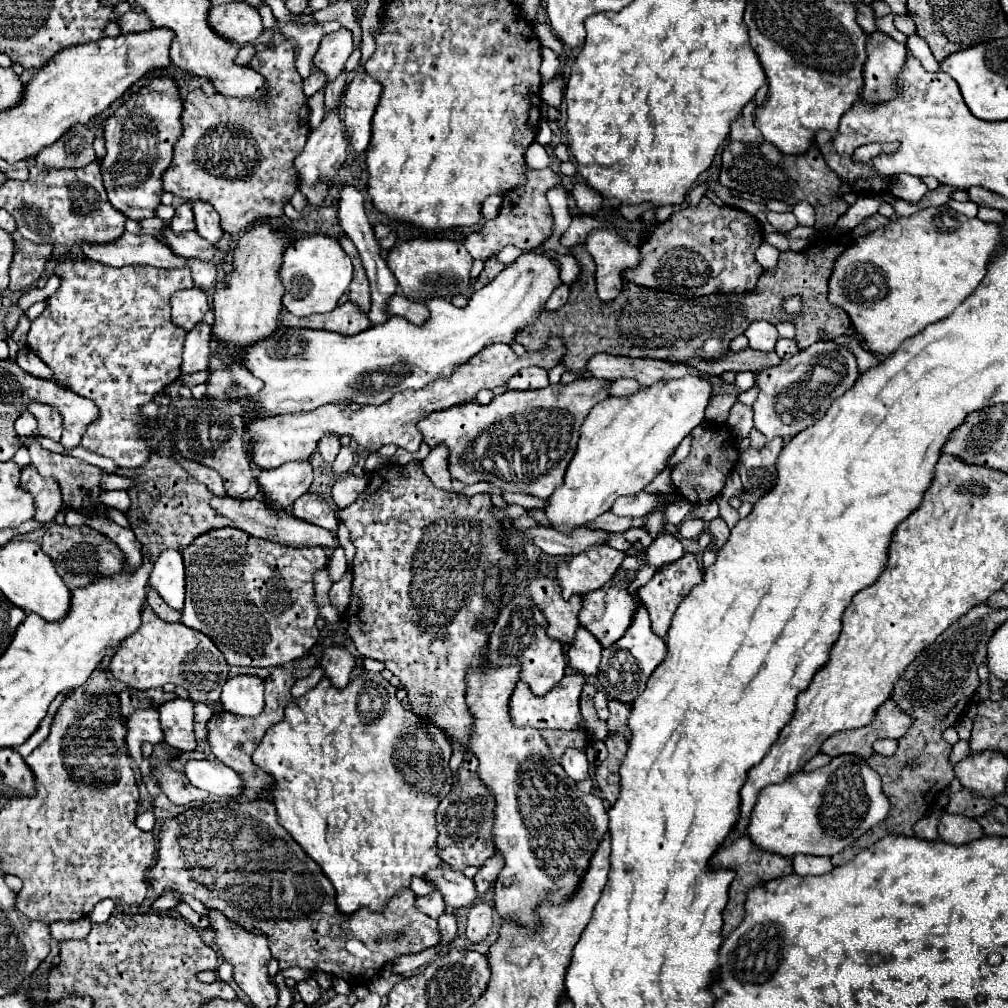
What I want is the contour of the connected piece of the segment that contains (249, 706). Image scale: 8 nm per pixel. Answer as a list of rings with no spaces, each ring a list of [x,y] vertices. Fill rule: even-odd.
[[[237,674],[223,684],[223,710],[239,716],[259,716],[265,706],[265,684],[259,676]]]

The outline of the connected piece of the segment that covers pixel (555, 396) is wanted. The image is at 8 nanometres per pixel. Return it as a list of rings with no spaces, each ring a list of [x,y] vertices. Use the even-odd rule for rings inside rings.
[[[583,378],[571,384],[549,384],[541,390],[529,392],[503,392],[495,396],[487,406],[469,402],[453,406],[449,410],[431,412],[417,424],[425,442],[433,448],[445,442],[451,450],[449,466],[451,476],[475,484],[479,480],[493,482],[509,492],[531,494],[537,498],[549,498],[553,490],[563,482],[567,464],[571,462],[581,424],[595,404],[609,398],[609,380]],[[513,444],[513,480],[505,464],[497,464],[491,450]],[[549,468],[549,470],[547,470]]]

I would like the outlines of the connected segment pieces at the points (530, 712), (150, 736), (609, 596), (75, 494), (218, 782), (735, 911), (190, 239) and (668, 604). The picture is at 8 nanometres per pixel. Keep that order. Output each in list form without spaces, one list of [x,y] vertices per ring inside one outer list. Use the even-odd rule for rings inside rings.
[[[579,674],[563,676],[563,680],[553,690],[549,690],[549,694],[545,694],[541,698],[535,696],[525,682],[519,682],[511,694],[511,700],[509,700],[509,716],[511,716],[513,724],[531,726],[537,730],[545,730],[545,728],[569,730],[569,728],[583,726],[583,718],[579,712],[579,696],[581,696],[583,682],[585,682],[583,676],[579,676]]]
[[[157,708],[133,710],[127,716],[125,724],[127,724],[127,748],[138,766],[142,762],[141,746],[143,742],[159,744],[163,740],[163,732],[159,726],[159,712],[157,712]]]
[[[619,570],[617,576],[615,576],[615,580],[611,580],[605,588],[593,590],[593,592],[589,592],[589,594],[583,596],[583,608],[579,612],[579,624],[581,624],[581,628],[585,628],[587,632],[591,632],[597,638],[597,642],[601,642],[603,648],[611,646],[617,638],[621,638],[623,632],[631,624],[631,618],[633,618],[635,608],[637,608],[637,598],[633,598],[627,592],[627,584],[633,578],[635,578],[635,572]]]
[[[21,438],[23,440],[23,446],[29,448],[31,452],[31,466],[37,468],[37,472],[45,478],[55,478],[59,480],[59,486],[61,486],[61,496],[63,496],[63,506],[69,508],[69,510],[75,510],[87,518],[107,518],[109,520],[109,506],[103,506],[99,504],[99,496],[103,494],[101,490],[101,478],[103,478],[103,470],[99,466],[93,466],[93,464],[87,464],[83,460],[77,460],[73,456],[63,456],[63,454],[57,454],[57,452],[49,452],[45,448],[41,448],[41,444],[37,442],[31,442],[29,438]],[[91,502],[97,502],[93,508],[91,508]]]
[[[187,760],[183,774],[193,786],[215,796],[237,796],[243,788],[241,778],[219,760]]]
[[[743,836],[739,840],[735,840],[731,846],[727,846],[723,852],[717,852],[717,856],[711,858],[709,866],[713,870],[721,870],[721,868],[727,868],[727,870],[733,870],[735,872],[735,878],[729,886],[729,902],[727,902],[727,908],[723,912],[723,938],[727,938],[729,932],[733,932],[733,928],[737,928],[737,924],[741,922],[743,918],[743,904],[745,904],[745,896],[749,890],[753,890],[755,886],[761,886],[769,880],[775,880],[775,878],[781,878],[781,876],[787,876],[793,872],[791,868],[791,858],[783,858],[783,856],[775,856],[775,854],[769,854],[769,852],[763,852],[759,848],[755,848],[749,840],[749,836]]]
[[[169,228],[165,232],[167,236],[167,244],[169,248],[177,254],[177,256],[185,256],[185,258],[197,258],[203,262],[213,262],[213,264],[223,264],[231,252],[231,244],[233,244],[233,234],[223,232],[221,236],[221,244],[217,244],[217,248],[213,248],[213,244],[209,244],[209,240],[197,236],[197,232],[185,232],[181,236],[175,236]]]
[[[683,554],[679,560],[671,562],[671,564],[665,564],[663,568],[659,568],[653,578],[641,586],[637,590],[637,596],[639,600],[645,604],[645,608],[649,610],[649,618],[651,618],[651,628],[655,634],[659,634],[661,638],[665,638],[669,626],[671,626],[671,618],[677,610],[677,606],[681,604],[681,600],[703,580],[703,572],[699,570],[699,564],[695,560],[693,554]]]

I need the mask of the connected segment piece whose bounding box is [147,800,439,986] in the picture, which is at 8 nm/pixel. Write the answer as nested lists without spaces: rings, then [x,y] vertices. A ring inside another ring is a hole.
[[[233,800],[205,802],[171,820],[159,830],[157,860],[147,874],[153,890],[161,896],[165,890],[177,890],[201,900],[207,908],[221,910],[227,918],[235,920],[253,934],[265,934],[273,958],[279,960],[279,968],[301,968],[307,972],[327,972],[343,978],[349,986],[367,986],[389,962],[399,956],[417,954],[439,940],[437,920],[417,912],[415,894],[411,888],[401,890],[391,898],[383,912],[371,912],[367,908],[345,916],[337,910],[335,890],[325,878],[321,868],[303,852],[303,848],[287,834],[277,822],[275,806],[269,800],[255,800],[239,804]]]

